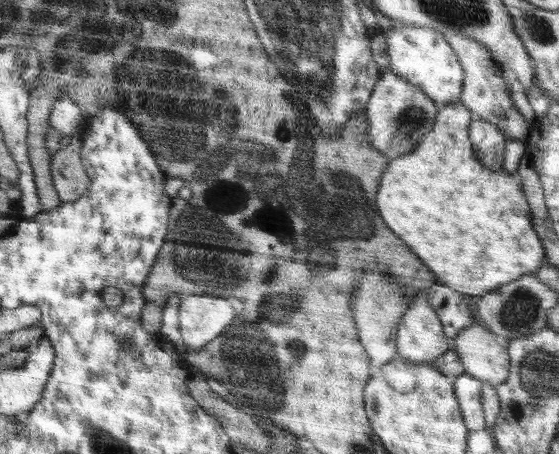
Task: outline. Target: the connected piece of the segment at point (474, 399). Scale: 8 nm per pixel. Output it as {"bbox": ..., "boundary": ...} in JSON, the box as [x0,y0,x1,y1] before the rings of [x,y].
{"bbox":[454,373,487,431],"boundary":[[[463,373],[454,378],[454,391],[469,431],[487,428],[481,402],[482,382]]]}

